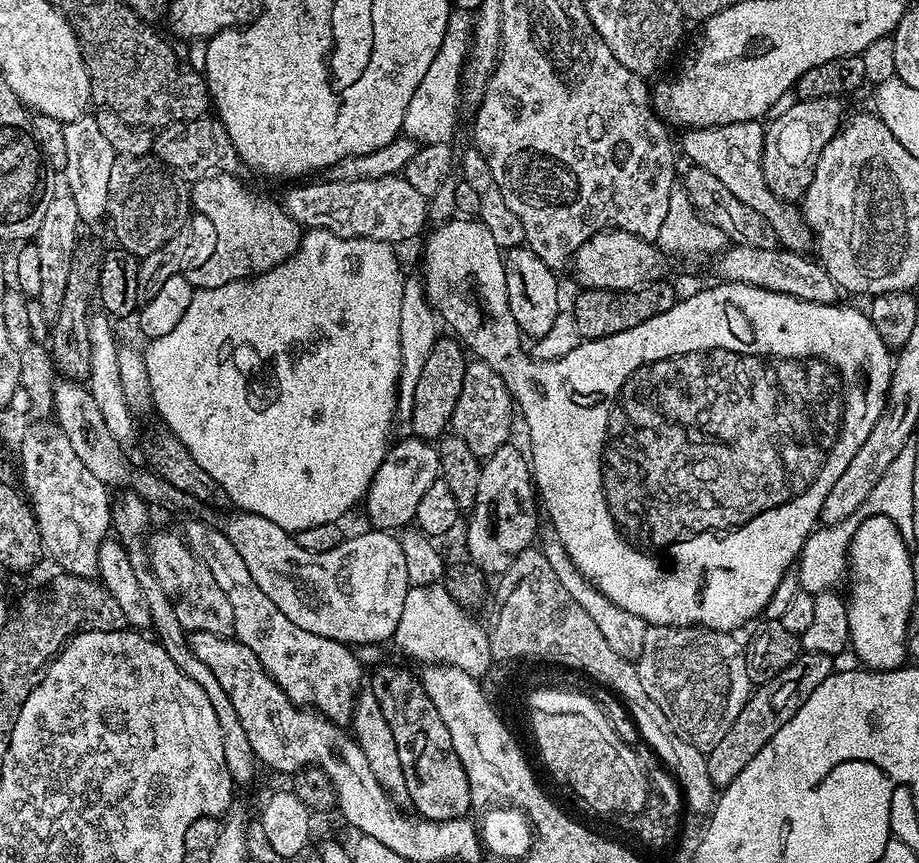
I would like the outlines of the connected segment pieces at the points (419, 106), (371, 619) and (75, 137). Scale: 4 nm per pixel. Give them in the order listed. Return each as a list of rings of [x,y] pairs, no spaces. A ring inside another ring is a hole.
[[[467,8],[449,11],[442,46],[438,46],[434,62],[430,62],[422,82],[418,82],[418,90],[414,90],[414,95],[410,98],[410,106],[406,106],[402,132],[416,141],[417,145],[452,144],[455,141],[456,123],[460,120],[460,106],[462,107],[463,70],[469,41],[472,39],[473,19],[473,13]]]
[[[241,510],[238,514],[232,514],[229,518],[219,521],[218,527],[221,532],[226,534],[229,538],[231,545],[238,550],[242,557],[242,562],[246,565],[246,570],[249,571],[251,578],[254,579],[255,585],[262,590],[262,594],[278,607],[282,612],[296,626],[302,630],[309,630],[312,634],[318,634],[320,637],[330,638],[332,641],[338,641],[340,644],[347,644],[349,646],[359,646],[361,644],[382,644],[384,640],[393,639],[398,626],[398,621],[402,618],[402,611],[404,602],[406,602],[406,594],[408,593],[411,584],[409,582],[409,574],[406,567],[406,556],[402,551],[402,546],[399,539],[389,531],[386,530],[367,530],[354,538],[347,537],[342,543],[328,550],[323,554],[313,554],[308,550],[302,549],[298,546],[295,537],[288,533],[284,527],[275,525],[274,522],[262,515],[256,515],[247,510]]]
[[[86,114],[74,122],[64,125],[66,138],[66,166],[62,176],[68,179],[67,195],[74,198],[74,206],[78,206],[81,225],[96,224],[108,215],[108,195],[110,194],[110,170],[114,170],[114,162],[118,159],[114,146],[98,130],[95,115]]]

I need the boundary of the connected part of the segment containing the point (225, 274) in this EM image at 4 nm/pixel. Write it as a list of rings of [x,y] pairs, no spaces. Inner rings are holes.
[[[218,172],[195,181],[190,188],[190,204],[212,223],[211,235],[216,241],[214,254],[186,275],[193,289],[217,288],[226,282],[261,276],[274,266],[286,262],[300,248],[302,229],[290,218],[283,203],[267,200],[247,192],[235,175]]]

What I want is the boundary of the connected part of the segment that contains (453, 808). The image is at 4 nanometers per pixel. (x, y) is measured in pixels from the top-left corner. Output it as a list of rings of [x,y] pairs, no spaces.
[[[404,668],[375,669],[370,691],[378,698],[382,706],[382,715],[390,722],[390,731],[394,733],[394,742],[398,746],[398,759],[402,761],[402,770],[406,774],[406,790],[411,807],[416,807],[421,817],[426,820],[462,820],[469,815],[470,782],[458,754],[454,754],[454,742],[450,742],[434,702],[420,685],[419,679]]]

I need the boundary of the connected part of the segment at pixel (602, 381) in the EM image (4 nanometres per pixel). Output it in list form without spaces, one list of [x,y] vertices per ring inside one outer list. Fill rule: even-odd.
[[[453,218],[442,224],[435,225],[431,230],[433,232],[430,233],[431,231],[429,231],[427,233],[427,236],[429,235],[428,241],[424,244],[424,270],[422,270],[425,294],[428,296],[428,301],[435,309],[437,317],[445,325],[448,323],[453,328],[451,331],[455,333],[465,349],[475,359],[490,365],[498,374],[498,378],[504,380],[504,385],[508,387],[508,393],[512,395],[519,415],[520,412],[524,415],[524,424],[528,427],[528,444],[532,447],[532,452],[530,451],[532,479],[536,486],[539,503],[542,505],[543,511],[545,508],[548,511],[549,518],[552,519],[552,528],[556,531],[553,532],[555,539],[562,542],[566,554],[570,554],[570,558],[581,576],[595,584],[596,589],[607,600],[614,602],[622,610],[642,618],[650,626],[653,624],[674,626],[675,628],[695,626],[697,628],[710,628],[713,632],[735,633],[737,631],[736,628],[742,627],[743,624],[749,623],[748,625],[751,625],[763,613],[765,606],[770,602],[770,598],[774,594],[774,590],[778,590],[778,582],[782,582],[782,578],[789,575],[791,568],[788,567],[791,564],[793,567],[797,563],[800,551],[804,548],[804,543],[808,541],[808,536],[817,527],[824,499],[826,494],[830,494],[830,486],[834,486],[834,482],[838,482],[838,478],[842,478],[842,470],[846,470],[846,466],[850,466],[850,458],[854,458],[854,454],[858,454],[858,450],[862,450],[862,442],[866,442],[867,436],[870,435],[870,430],[874,430],[874,422],[878,422],[878,418],[884,413],[884,407],[888,401],[890,382],[892,381],[894,356],[888,344],[882,342],[882,334],[878,334],[878,330],[874,330],[874,322],[871,315],[867,311],[859,312],[856,308],[847,308],[844,302],[834,304],[806,302],[802,298],[794,298],[790,294],[778,294],[774,290],[762,290],[758,286],[735,282],[716,282],[713,288],[712,285],[706,286],[701,292],[694,294],[694,298],[677,300],[674,306],[670,306],[670,310],[666,310],[666,314],[658,314],[657,316],[646,318],[638,326],[634,326],[630,330],[622,330],[618,334],[610,334],[606,338],[598,338],[597,340],[584,340],[574,350],[570,350],[570,354],[566,354],[557,360],[537,360],[533,359],[529,353],[528,357],[524,353],[523,346],[520,345],[522,333],[518,322],[514,322],[514,314],[510,314],[510,302],[506,294],[506,274],[504,273],[502,249],[498,246],[498,242],[494,242],[494,237],[490,235],[490,230],[486,230],[486,226],[478,218]]]

